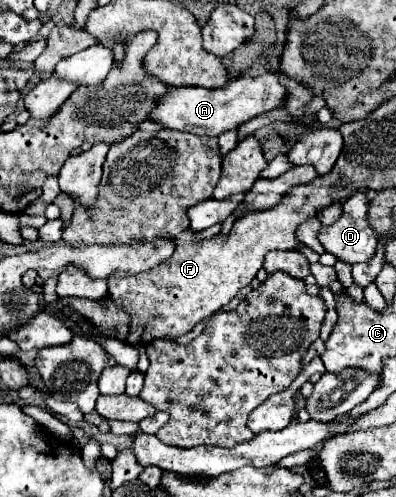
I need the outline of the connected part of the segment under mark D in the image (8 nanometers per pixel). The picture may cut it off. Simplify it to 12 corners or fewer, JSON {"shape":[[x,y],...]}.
{"shape":[[365,192],[343,202],[341,216],[317,238],[347,264],[369,262],[377,236]]}

